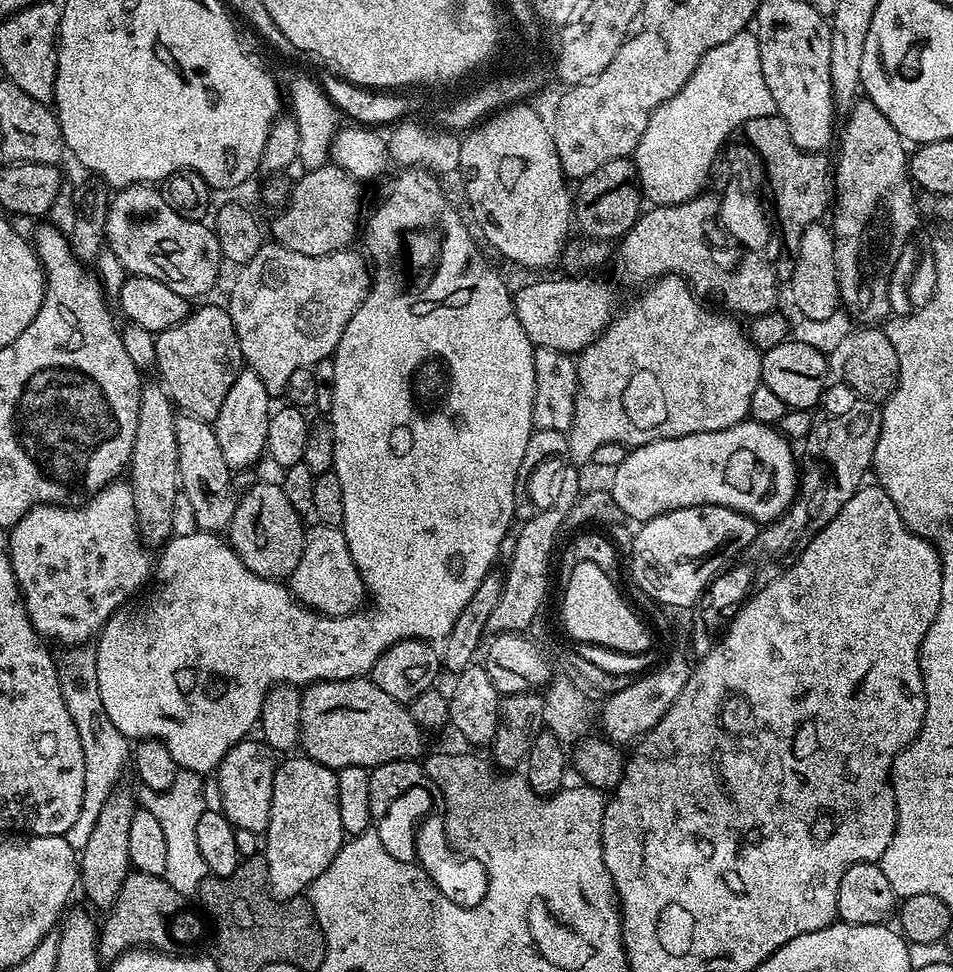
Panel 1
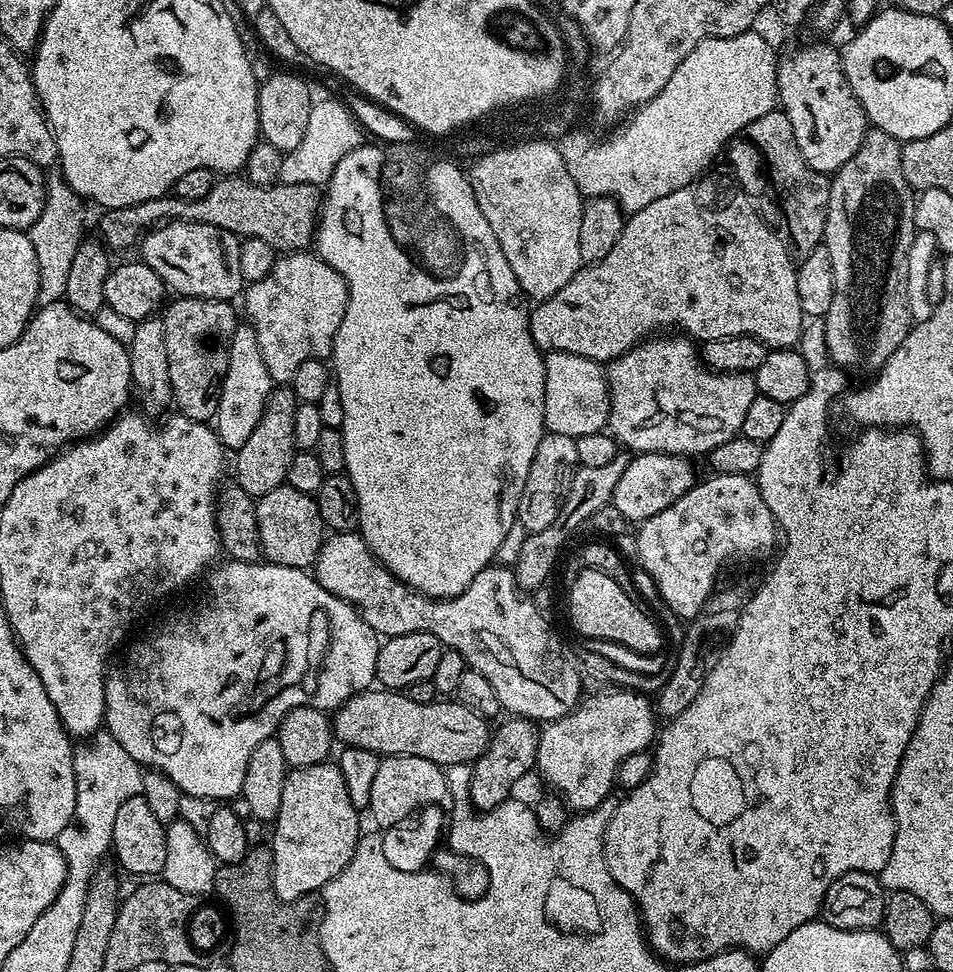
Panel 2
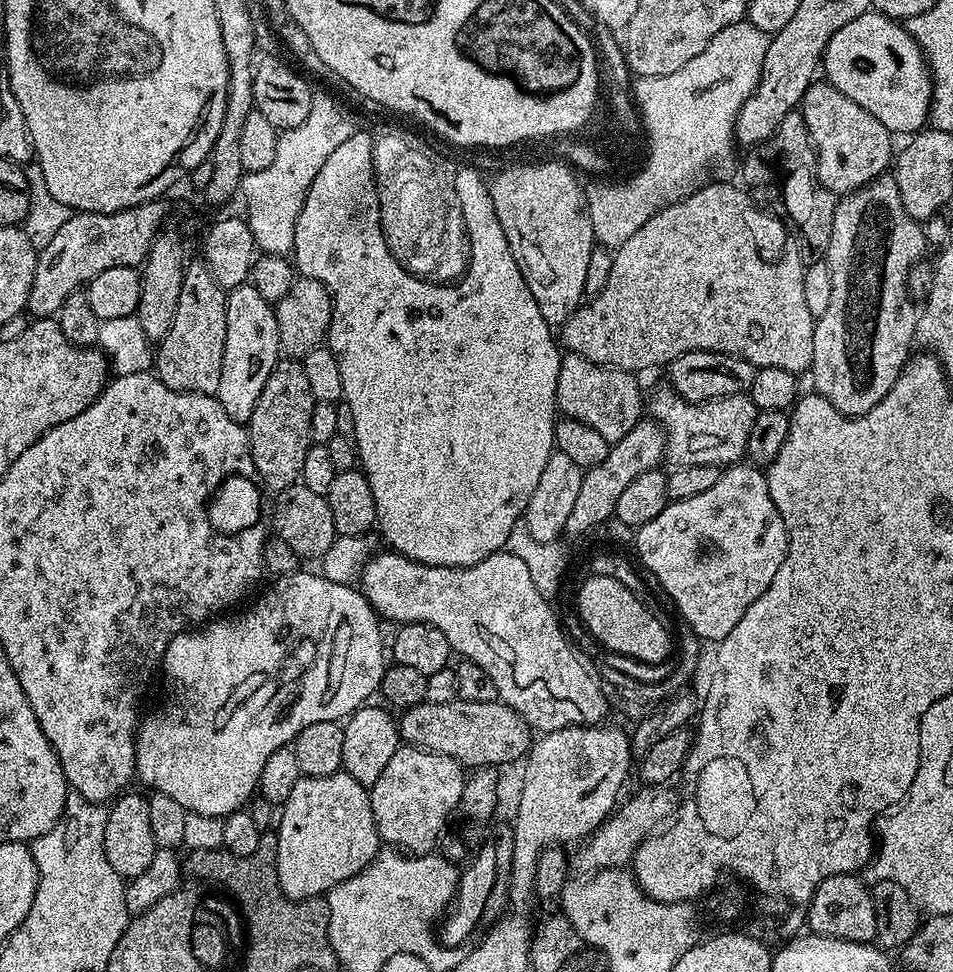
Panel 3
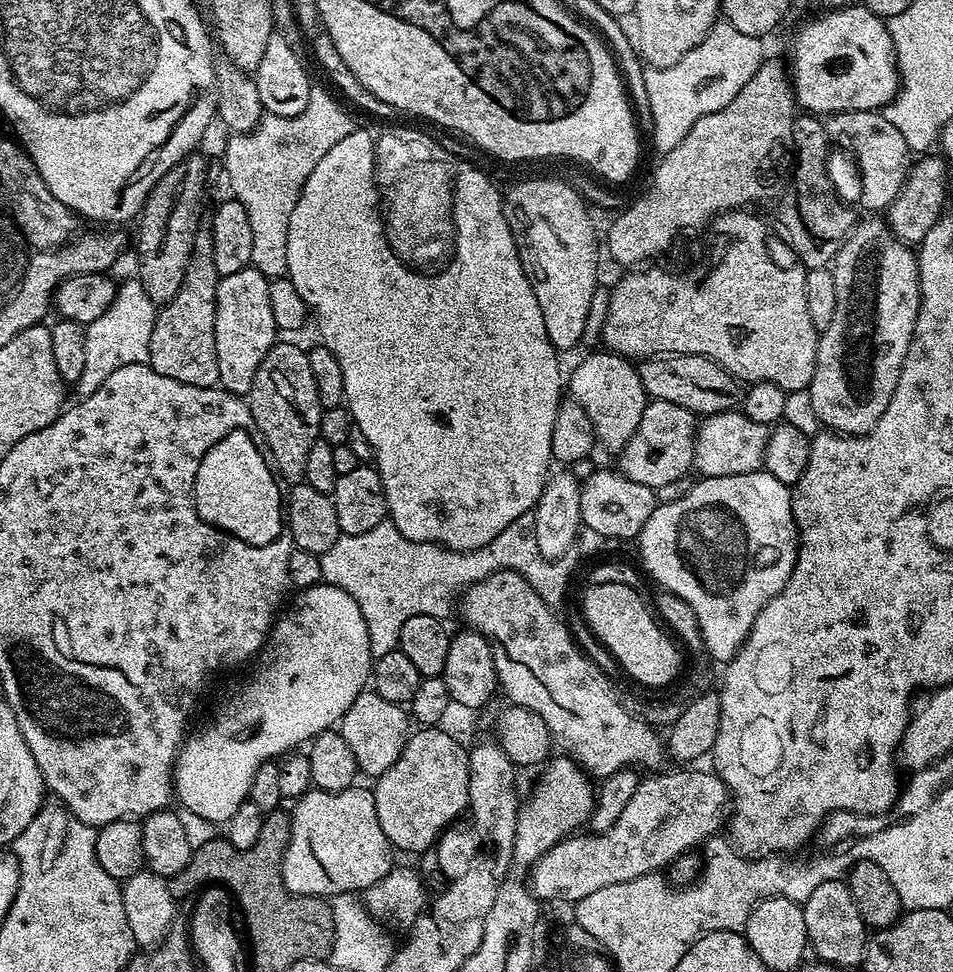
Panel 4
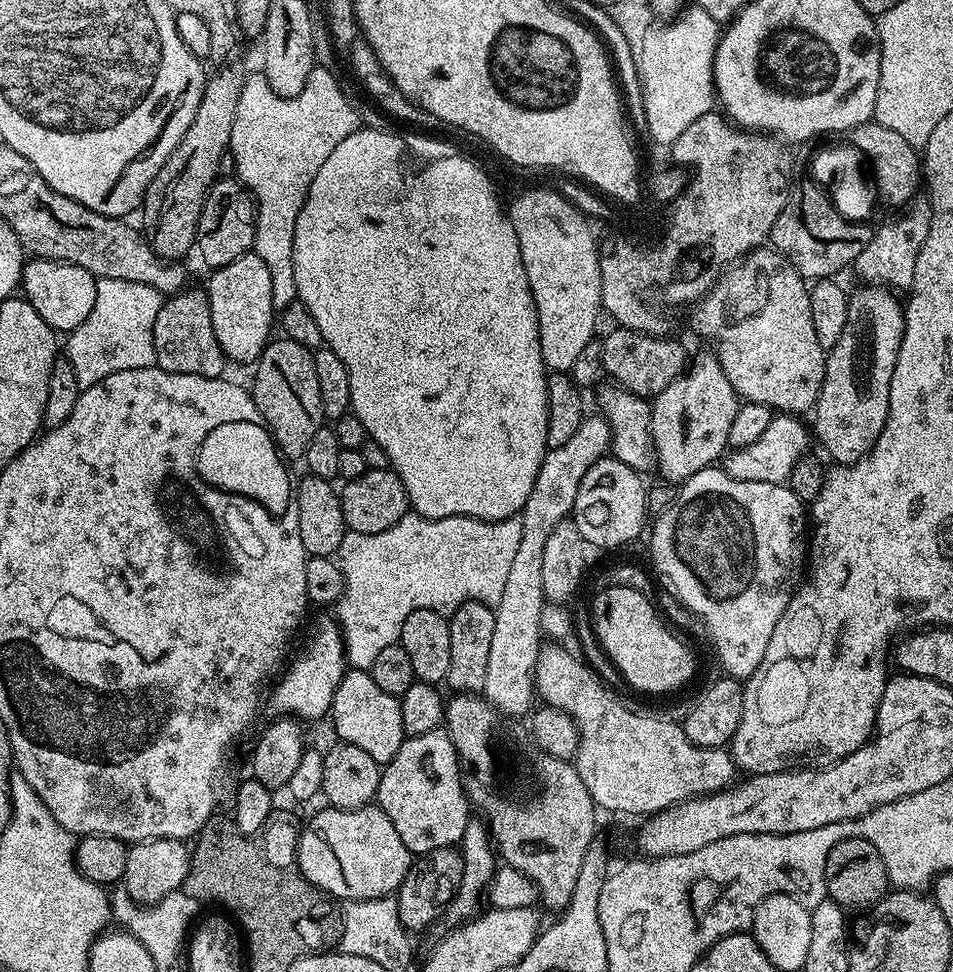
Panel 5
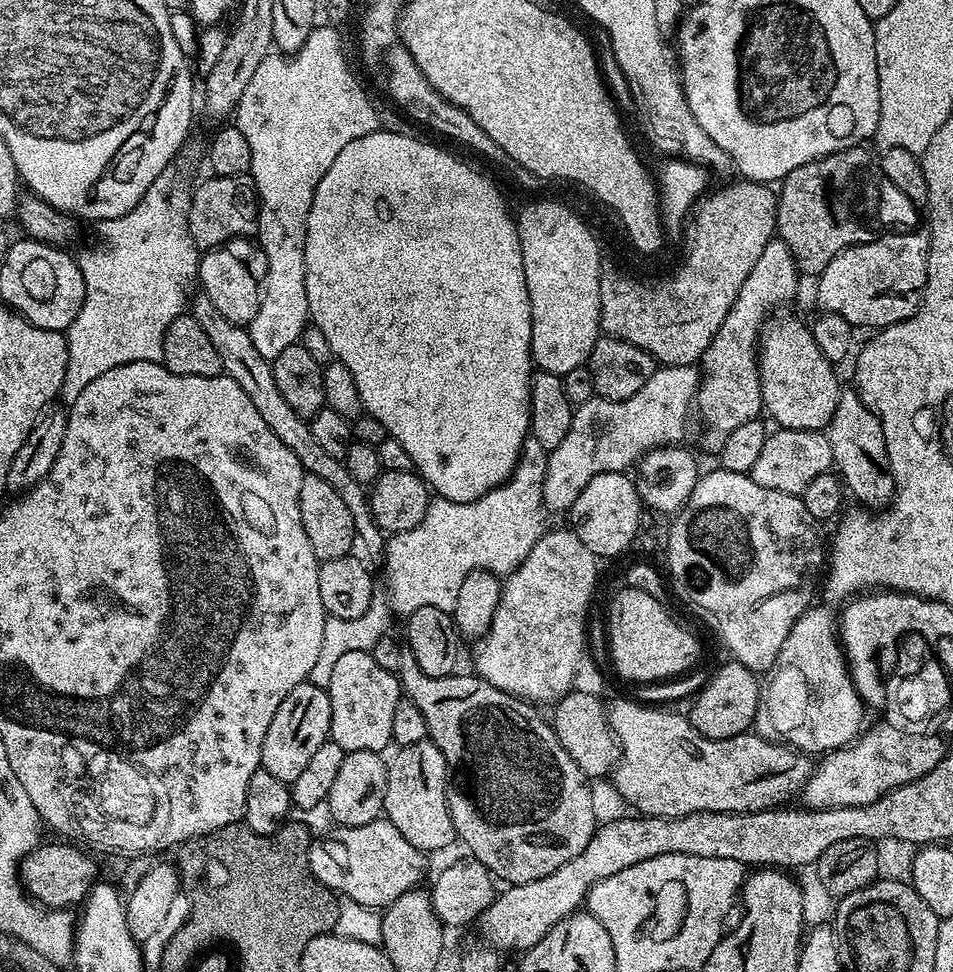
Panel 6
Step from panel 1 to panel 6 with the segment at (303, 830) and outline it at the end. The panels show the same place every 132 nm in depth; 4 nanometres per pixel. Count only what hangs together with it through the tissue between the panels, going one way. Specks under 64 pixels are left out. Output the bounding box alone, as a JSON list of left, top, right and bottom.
[308,818,425,910]

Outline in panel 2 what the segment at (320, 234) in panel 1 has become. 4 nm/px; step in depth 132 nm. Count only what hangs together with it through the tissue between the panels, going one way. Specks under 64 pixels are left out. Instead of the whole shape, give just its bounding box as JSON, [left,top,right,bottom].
[100,174,322,254]

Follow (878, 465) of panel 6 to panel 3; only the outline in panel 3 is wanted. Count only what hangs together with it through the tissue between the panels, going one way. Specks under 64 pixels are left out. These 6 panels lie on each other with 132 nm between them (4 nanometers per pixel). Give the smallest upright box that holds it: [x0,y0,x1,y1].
[810,174,924,416]

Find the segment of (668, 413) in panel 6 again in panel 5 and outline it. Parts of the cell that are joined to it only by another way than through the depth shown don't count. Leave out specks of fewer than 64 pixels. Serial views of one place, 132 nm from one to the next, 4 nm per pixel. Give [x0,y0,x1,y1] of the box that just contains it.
[482,414,612,718]

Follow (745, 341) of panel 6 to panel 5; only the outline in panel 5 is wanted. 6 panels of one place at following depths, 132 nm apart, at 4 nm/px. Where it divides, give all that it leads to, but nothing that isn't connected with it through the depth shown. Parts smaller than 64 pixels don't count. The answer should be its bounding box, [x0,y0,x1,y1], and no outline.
[650,351,741,480]

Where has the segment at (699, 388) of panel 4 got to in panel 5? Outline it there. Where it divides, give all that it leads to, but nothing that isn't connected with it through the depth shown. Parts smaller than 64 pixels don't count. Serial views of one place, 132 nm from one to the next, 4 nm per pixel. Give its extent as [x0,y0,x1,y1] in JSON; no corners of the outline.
[600,327,686,398]

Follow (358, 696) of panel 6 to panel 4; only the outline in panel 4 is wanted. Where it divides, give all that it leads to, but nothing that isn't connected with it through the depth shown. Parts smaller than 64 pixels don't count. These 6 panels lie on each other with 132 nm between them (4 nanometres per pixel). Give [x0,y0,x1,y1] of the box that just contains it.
[338,690,410,778]

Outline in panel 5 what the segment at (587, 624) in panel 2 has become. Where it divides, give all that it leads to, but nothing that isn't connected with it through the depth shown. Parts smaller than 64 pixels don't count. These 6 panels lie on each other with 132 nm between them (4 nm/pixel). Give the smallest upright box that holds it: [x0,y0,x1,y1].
[592,586,692,692]

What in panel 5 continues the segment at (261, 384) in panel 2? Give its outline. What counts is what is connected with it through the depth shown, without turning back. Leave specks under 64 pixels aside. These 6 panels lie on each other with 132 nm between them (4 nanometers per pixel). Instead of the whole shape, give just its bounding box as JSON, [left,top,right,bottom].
[206,251,274,365]

